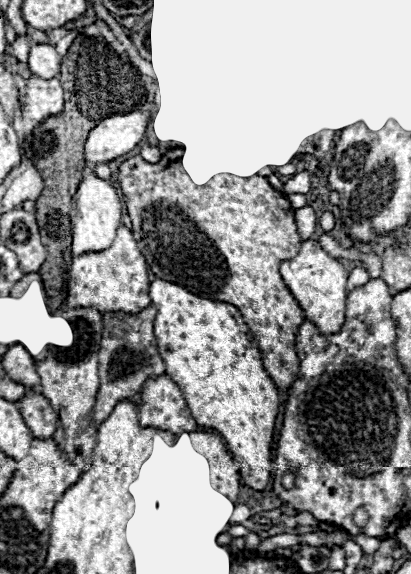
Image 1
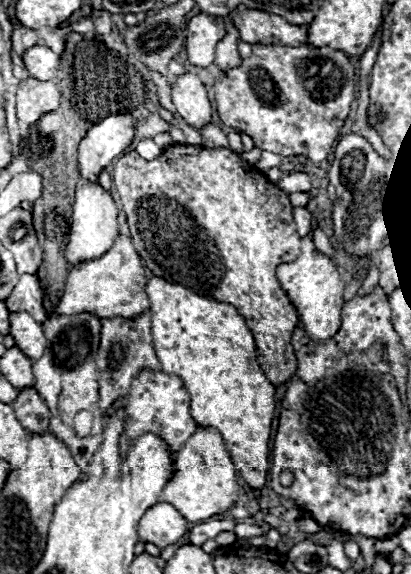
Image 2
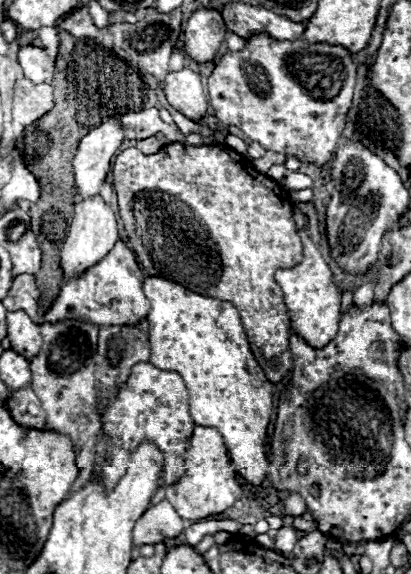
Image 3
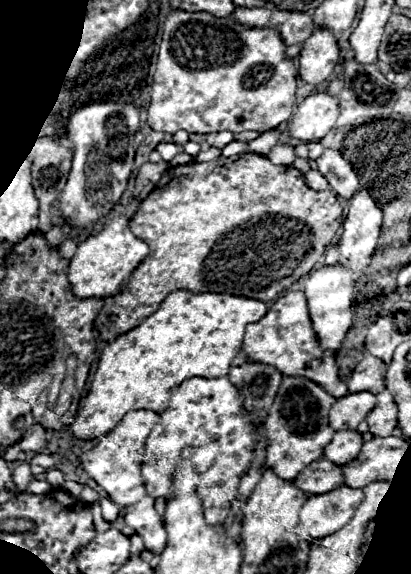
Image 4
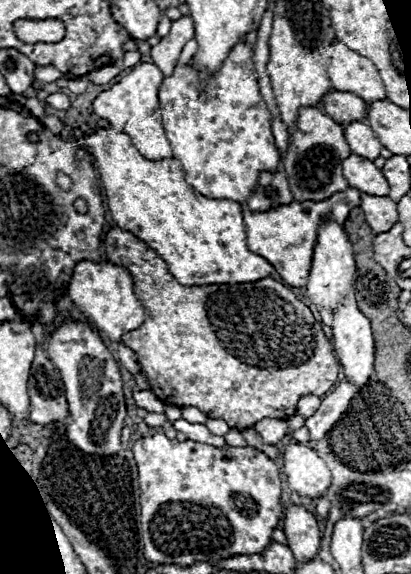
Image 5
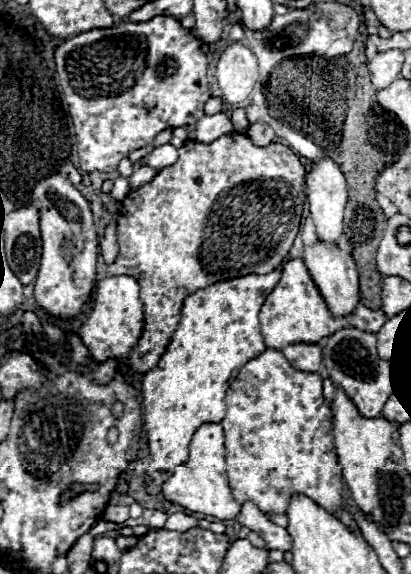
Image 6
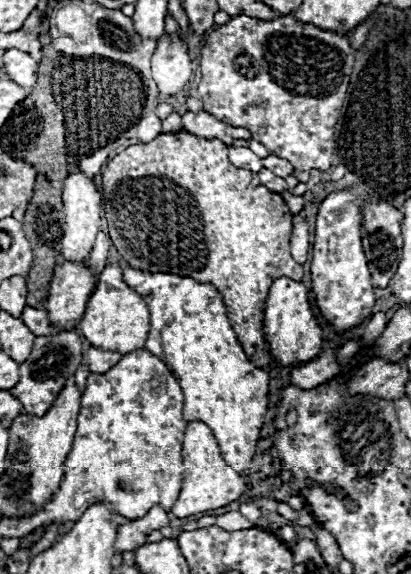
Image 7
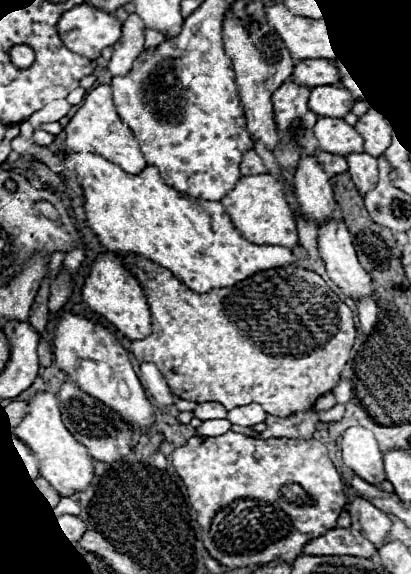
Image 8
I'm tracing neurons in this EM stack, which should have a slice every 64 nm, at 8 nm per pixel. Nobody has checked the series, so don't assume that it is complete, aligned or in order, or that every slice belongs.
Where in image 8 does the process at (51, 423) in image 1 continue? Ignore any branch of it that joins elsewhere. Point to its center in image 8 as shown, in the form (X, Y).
(309, 73)

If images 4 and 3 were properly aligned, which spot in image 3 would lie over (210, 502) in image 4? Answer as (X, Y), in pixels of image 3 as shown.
(106, 478)

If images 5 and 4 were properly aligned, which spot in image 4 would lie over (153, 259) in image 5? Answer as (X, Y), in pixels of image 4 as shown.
(149, 310)

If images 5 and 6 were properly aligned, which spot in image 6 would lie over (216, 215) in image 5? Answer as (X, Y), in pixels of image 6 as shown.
(240, 351)

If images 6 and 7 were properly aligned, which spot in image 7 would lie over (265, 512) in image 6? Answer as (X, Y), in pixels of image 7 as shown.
(145, 512)

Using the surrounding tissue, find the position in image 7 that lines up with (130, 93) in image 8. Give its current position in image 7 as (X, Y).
(160, 490)

